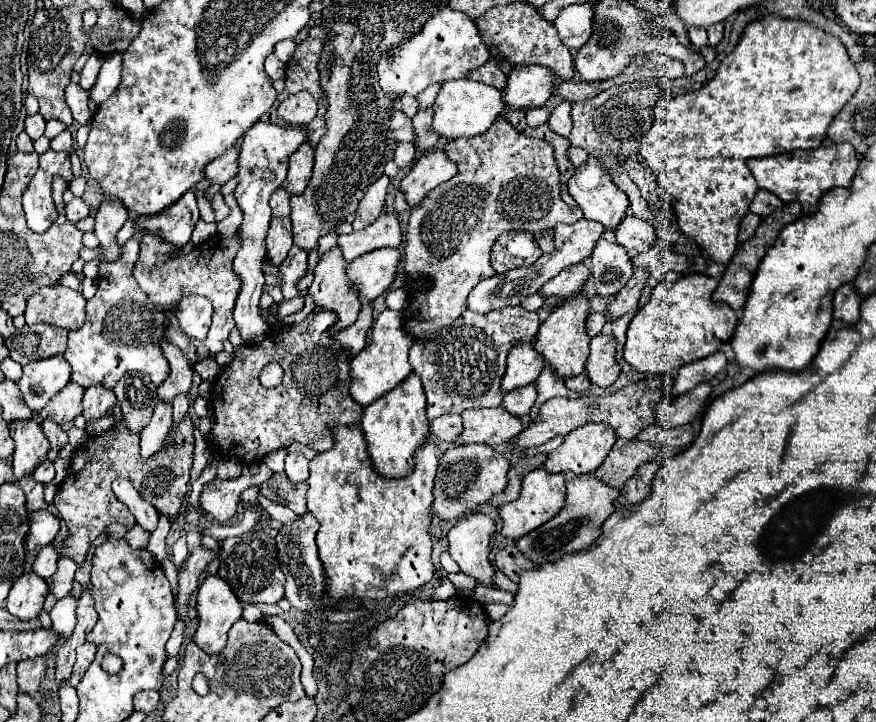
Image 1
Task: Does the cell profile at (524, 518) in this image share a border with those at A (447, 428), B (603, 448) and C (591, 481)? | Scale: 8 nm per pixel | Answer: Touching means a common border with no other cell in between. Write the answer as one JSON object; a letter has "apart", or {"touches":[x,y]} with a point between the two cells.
{"A":"apart","B":{"touches":[550,471]},"C":{"touches":[552,517]}}

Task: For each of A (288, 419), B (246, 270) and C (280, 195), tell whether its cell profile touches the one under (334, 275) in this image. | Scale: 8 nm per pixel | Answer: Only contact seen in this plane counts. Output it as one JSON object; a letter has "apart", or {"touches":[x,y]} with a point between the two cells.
{"A":{"touches":[334,321]},"B":"apart","C":"apart"}

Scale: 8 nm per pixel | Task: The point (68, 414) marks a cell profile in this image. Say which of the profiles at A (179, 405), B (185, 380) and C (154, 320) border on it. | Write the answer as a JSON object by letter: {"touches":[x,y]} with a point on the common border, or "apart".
{"A":"apart","B":"apart","C":{"touches":[78,383]}}

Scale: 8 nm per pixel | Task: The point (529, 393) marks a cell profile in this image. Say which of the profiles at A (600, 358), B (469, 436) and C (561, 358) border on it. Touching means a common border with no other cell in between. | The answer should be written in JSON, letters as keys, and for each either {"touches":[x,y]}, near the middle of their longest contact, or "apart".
{"A":"apart","B":{"touches":[512,413]},"C":"apart"}

